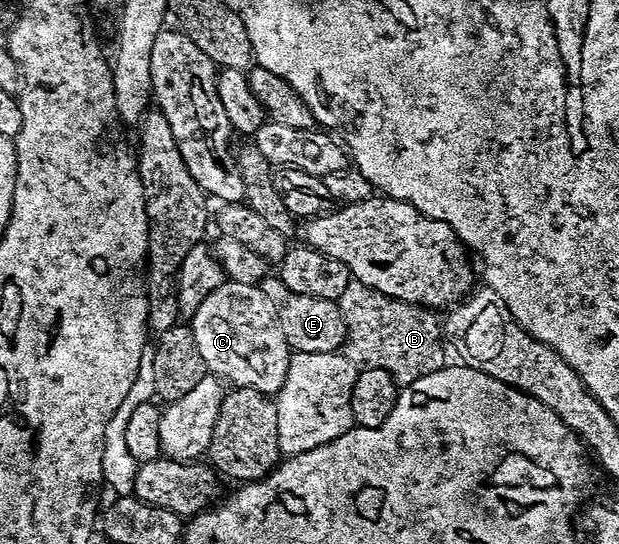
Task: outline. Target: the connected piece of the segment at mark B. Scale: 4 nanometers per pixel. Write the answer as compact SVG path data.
M351 279L348 290L336 303L346 322L344 355L359 369L388 370L388 374L392 374L399 385L409 386L412 382L416 382L416 378L446 367L448 357L446 357L446 348L442 345L444 328L440 320L434 317L437 315L431 309L397 300L388 294L380 294L380 290L372 286L364 286L364 282L355 279Z

